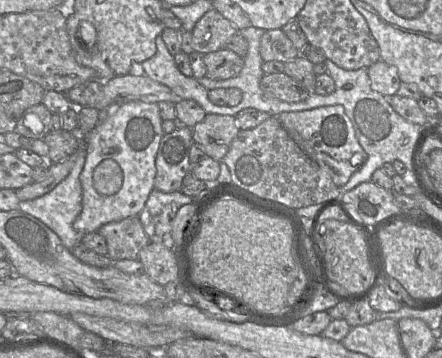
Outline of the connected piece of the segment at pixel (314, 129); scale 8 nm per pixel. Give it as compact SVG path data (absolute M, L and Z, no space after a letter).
M342 105L282 112L276 117L295 143L330 175L337 187L344 186L365 164L367 154L359 144L353 125Z

